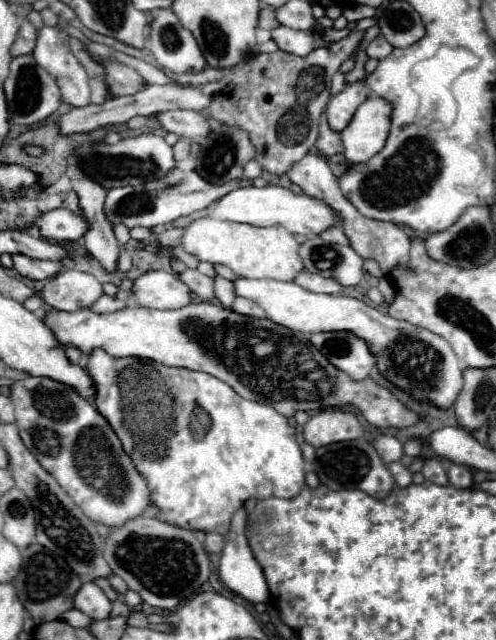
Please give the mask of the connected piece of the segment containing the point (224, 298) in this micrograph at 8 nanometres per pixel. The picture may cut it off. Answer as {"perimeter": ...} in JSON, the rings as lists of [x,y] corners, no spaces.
{"perimeter":[[[217,276],[217,280],[215,280],[215,296],[223,306],[231,308],[233,306],[233,286],[231,286],[231,282]]]}

